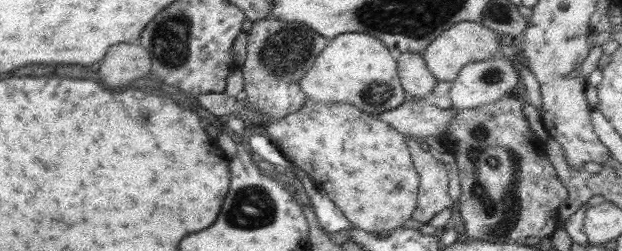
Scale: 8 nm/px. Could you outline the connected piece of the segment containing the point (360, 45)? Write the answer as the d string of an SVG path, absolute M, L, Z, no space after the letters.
M348 32L329 39L327 46L320 52L320 55L316 56L313 66L300 80L300 87L311 100L324 103L349 103L369 114L380 114L396 109L408 97L401 86L397 59L390 55L389 49L379 39L367 33L358 32Z

